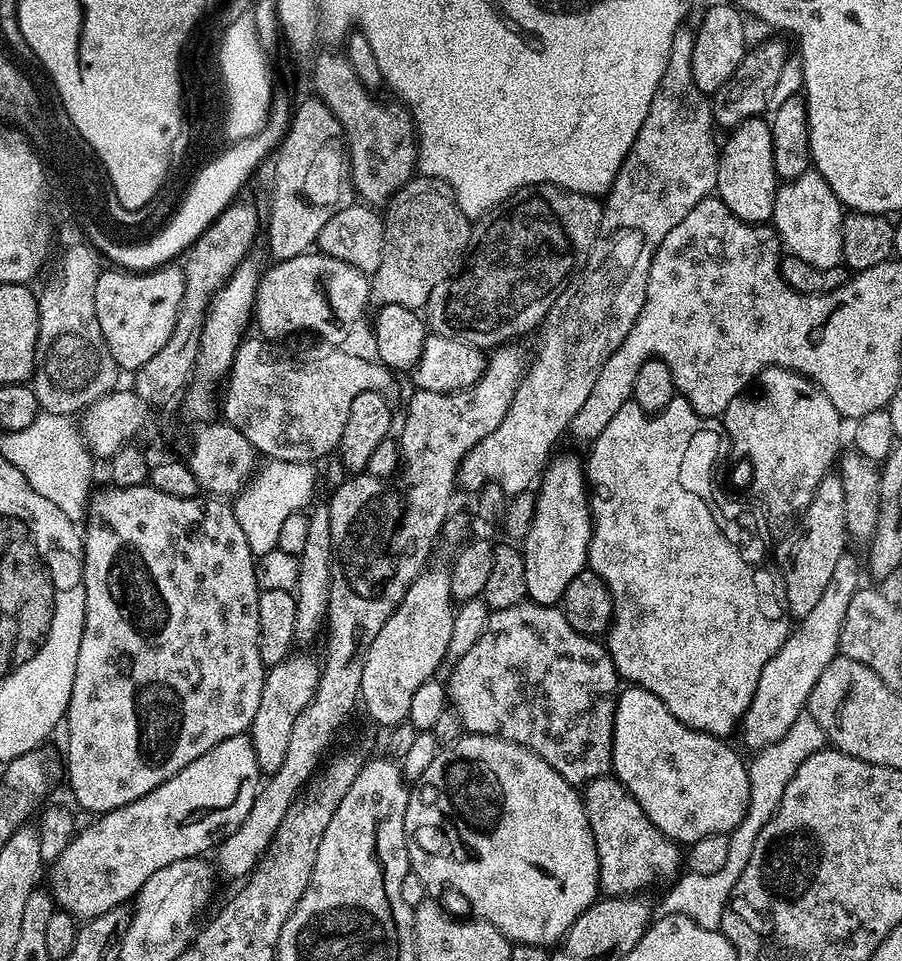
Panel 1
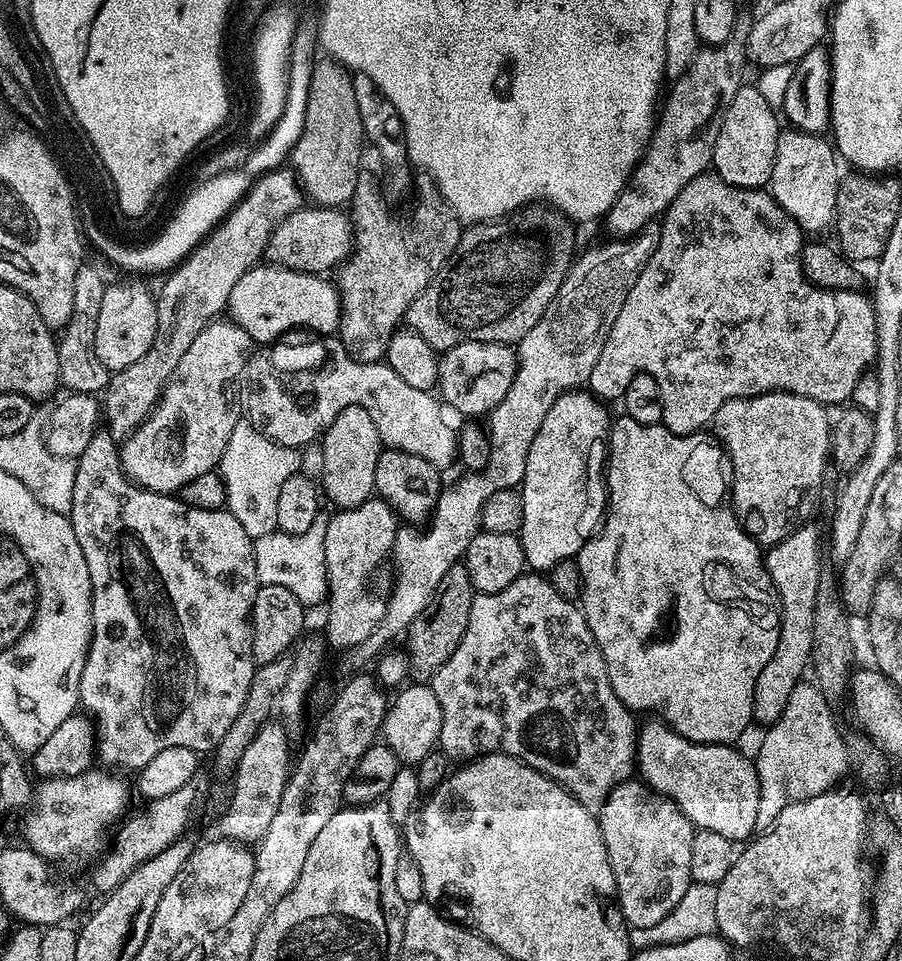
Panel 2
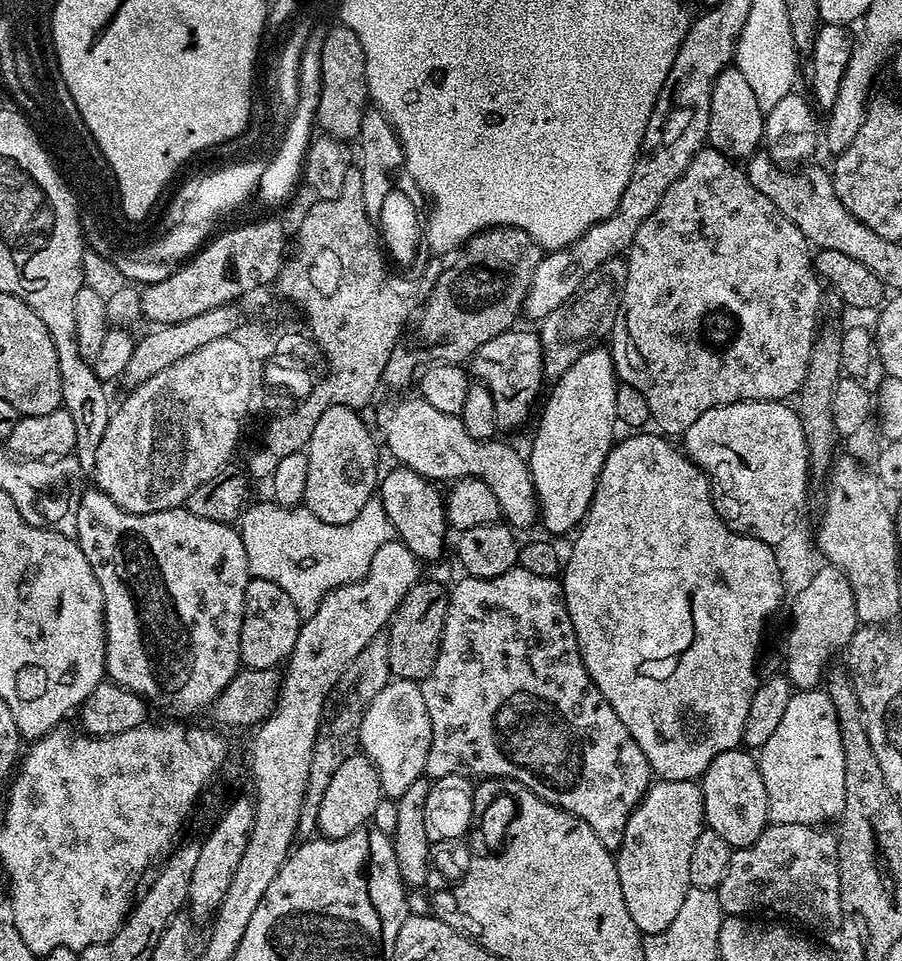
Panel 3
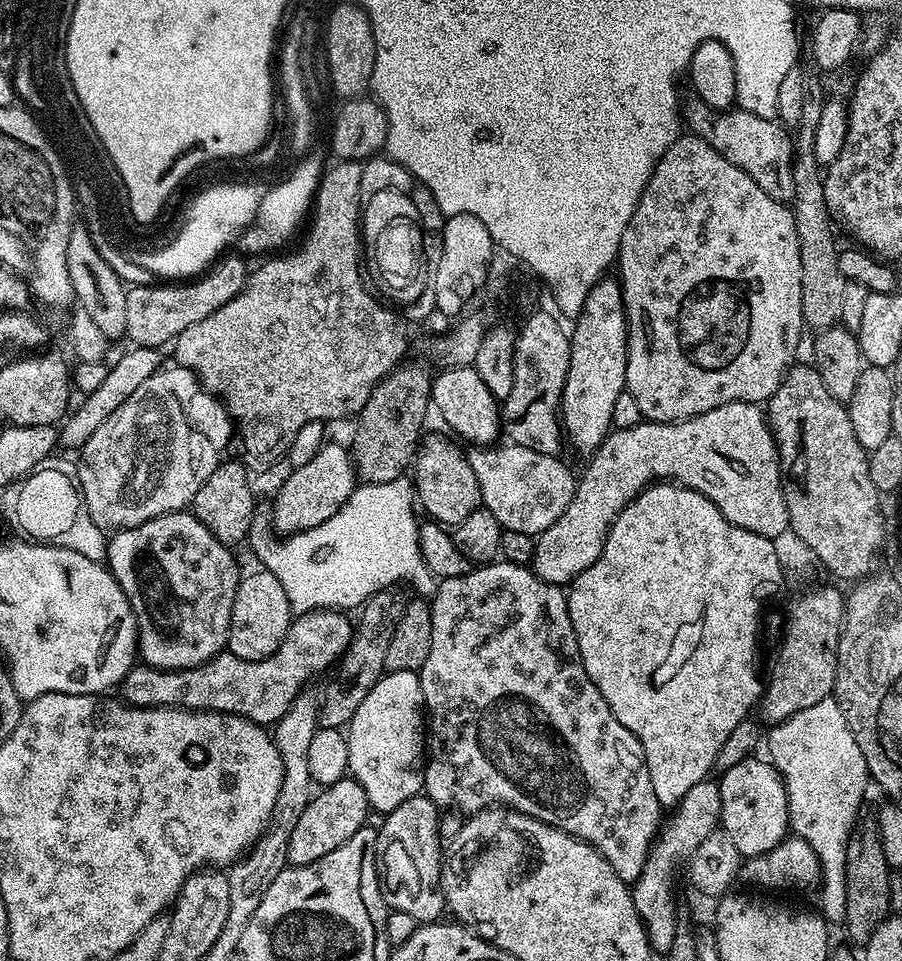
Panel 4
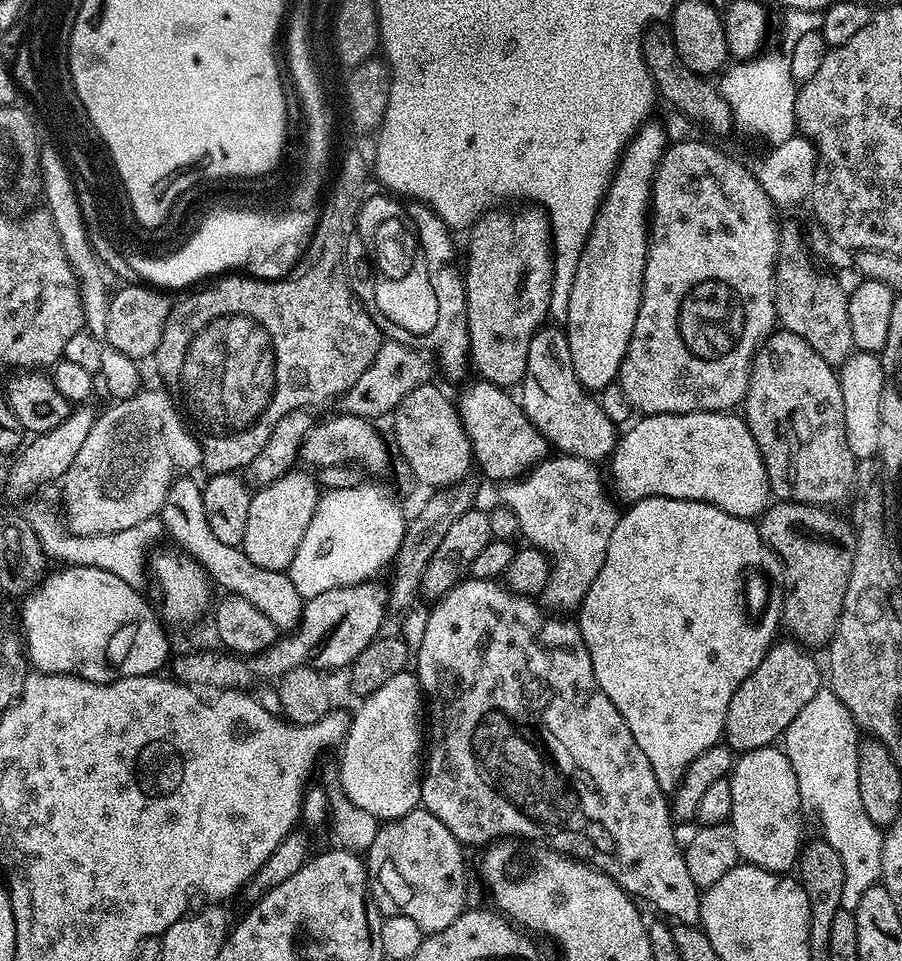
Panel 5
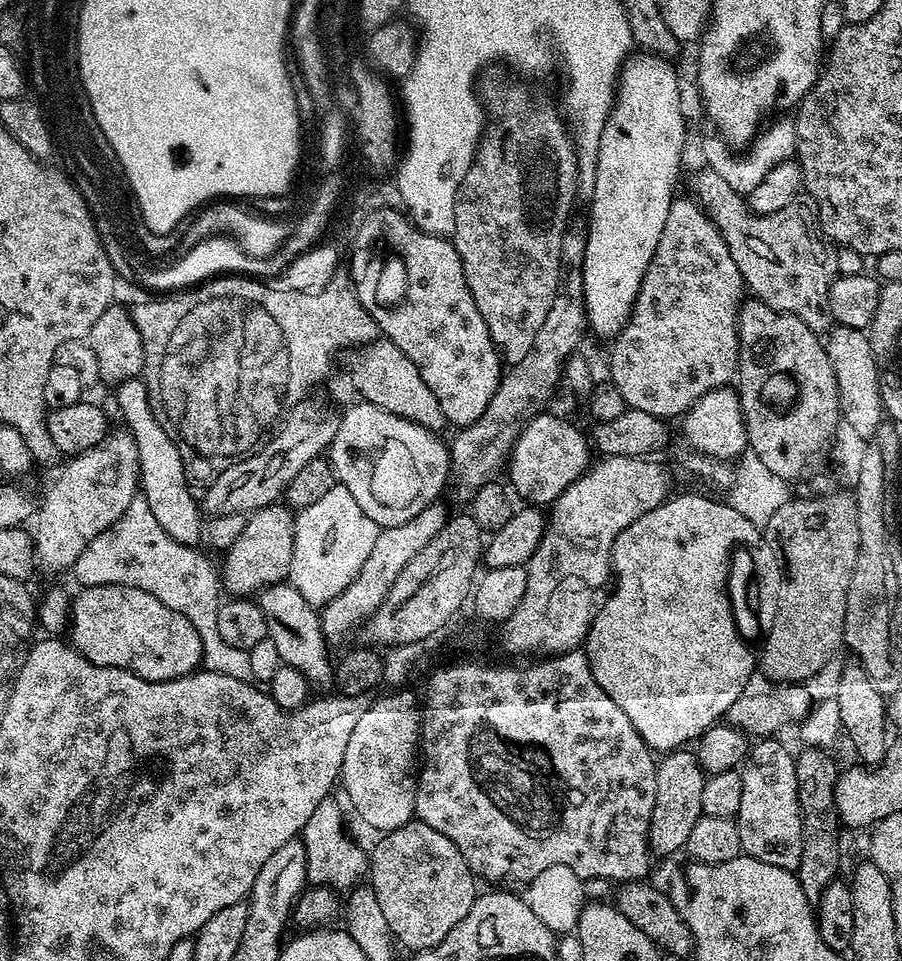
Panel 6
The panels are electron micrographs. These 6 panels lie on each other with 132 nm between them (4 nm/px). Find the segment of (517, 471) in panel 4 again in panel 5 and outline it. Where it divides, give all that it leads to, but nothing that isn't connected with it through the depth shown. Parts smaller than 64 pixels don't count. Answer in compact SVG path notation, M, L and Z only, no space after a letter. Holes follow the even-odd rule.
M556 454L529 468L525 475L503 485L503 507L518 514L520 536L528 539L525 541L531 547L539 548L550 557L552 569L542 593L542 600L549 609L560 614L571 613L568 612L571 608L572 611L579 609L586 590L590 590L594 578L598 578L598 570L602 570L602 562L606 558L606 546L610 546L610 534L614 534L614 526L622 515L621 509L616 509L617 501L606 487L605 477L603 480L596 468L599 467L593 461Z

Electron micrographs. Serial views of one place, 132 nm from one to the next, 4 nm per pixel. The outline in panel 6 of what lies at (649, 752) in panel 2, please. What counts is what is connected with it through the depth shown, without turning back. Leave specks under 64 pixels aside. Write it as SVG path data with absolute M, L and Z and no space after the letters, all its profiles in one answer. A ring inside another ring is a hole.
M760 738L751 745L743 765L742 802L734 817L738 826L740 851L745 856L770 862L787 872L796 872L802 856L802 818L799 816L796 756L776 738Z

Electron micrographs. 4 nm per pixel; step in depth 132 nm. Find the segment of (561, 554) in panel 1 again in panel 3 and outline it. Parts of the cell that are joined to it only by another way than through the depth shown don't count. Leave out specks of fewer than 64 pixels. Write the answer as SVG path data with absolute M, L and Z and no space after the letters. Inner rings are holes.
M597 346L586 350L578 362L569 364L568 369L555 377L552 393L548 401L539 409L540 425L536 428L536 437L532 440L532 449L527 449L526 459L532 475L538 503L538 520L548 532L568 532L579 529L588 507L596 493L596 483L602 474L602 466L612 449L614 435L612 431L618 428L616 411L614 410L614 394L618 377L612 361L612 353L607 347Z

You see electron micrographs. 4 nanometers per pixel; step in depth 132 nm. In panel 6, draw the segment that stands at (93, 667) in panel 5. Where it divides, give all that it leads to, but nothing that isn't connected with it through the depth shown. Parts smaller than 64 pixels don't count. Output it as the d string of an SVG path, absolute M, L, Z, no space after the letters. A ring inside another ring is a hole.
M128 585L81 587L70 604L70 643L98 666L124 668L147 680L173 680L201 667L202 641L187 616Z

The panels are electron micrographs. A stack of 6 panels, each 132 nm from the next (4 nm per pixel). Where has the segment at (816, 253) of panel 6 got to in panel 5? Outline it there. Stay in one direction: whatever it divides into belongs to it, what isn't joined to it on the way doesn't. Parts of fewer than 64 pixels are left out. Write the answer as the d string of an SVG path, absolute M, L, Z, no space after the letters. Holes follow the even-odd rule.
M786 223L780 231L779 265L776 269L776 314L778 324L783 331L798 334L802 342L806 342L817 352L821 358L833 366L839 366L846 362L846 358L852 355L852 335L850 334L850 310L848 309L848 293L838 286L835 275L819 276L816 268L812 265L813 257L794 225Z

